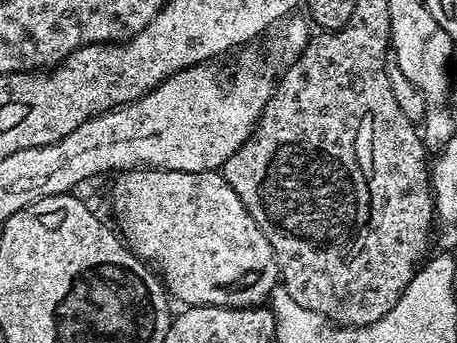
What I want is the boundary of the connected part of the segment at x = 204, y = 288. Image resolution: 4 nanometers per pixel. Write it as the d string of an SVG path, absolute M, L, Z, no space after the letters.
M154 167L125 169L111 185L111 205L119 220L118 232L136 257L150 263L161 274L170 296L184 306L227 305L231 309L259 307L270 298L281 281L281 266L269 239L257 227L253 215L229 187L222 172L173 171Z

